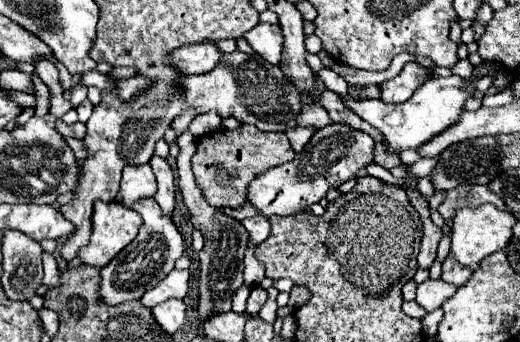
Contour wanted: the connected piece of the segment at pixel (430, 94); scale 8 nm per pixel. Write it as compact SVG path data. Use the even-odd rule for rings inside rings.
M472 74L470 78L448 76L448 78L432 78L414 96L402 104L386 104L382 100L344 100L360 118L370 122L382 136L388 154L400 156L402 150L418 150L422 144L430 142L434 136L450 128L458 122L460 114L464 112L464 102L474 94L474 80L480 78Z

